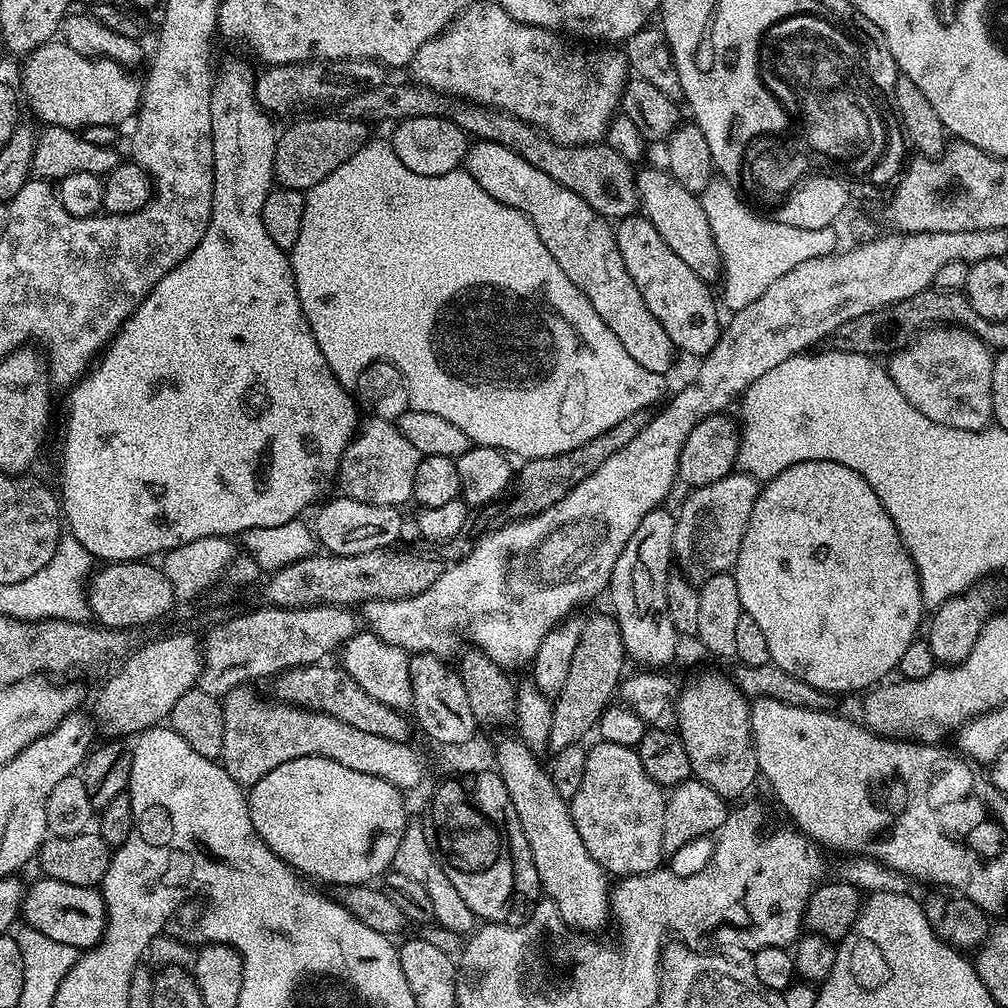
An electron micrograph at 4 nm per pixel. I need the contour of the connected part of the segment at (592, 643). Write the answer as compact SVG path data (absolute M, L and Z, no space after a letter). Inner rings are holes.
M611 615L587 617L578 650L570 662L570 675L566 686L554 698L549 749L559 750L571 744L581 743L588 731L595 729L601 716L609 711L608 703L617 695L625 675L626 653L620 626Z

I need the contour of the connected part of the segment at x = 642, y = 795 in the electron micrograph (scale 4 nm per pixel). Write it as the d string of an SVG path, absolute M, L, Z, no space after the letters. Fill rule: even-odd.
M596 742L588 748L582 787L570 807L586 850L590 850L605 872L623 878L654 872L663 865L660 863L666 859L662 842L665 799L665 789L646 774L635 747Z

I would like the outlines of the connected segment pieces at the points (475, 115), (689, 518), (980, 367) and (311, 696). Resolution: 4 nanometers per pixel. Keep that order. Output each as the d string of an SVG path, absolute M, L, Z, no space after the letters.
M385 82L377 88L365 87L351 96L349 100L339 105L339 115L347 120L392 120L399 122L412 118L430 118L442 116L458 127L469 137L476 140L489 140L506 146L506 150L514 150L530 166L538 166L542 174L550 174L566 190L574 190L586 206L590 206L596 213L609 222L619 222L626 216L635 216L638 212L638 193L636 191L636 172L633 165L626 162L610 146L603 142L598 144L560 144L551 140L543 132L535 129L522 118L497 108L487 108L485 104L478 104L436 92L415 82L408 84L392 84Z
M736 470L731 476L718 482L702 484L691 489L680 512L675 513L676 529L672 543L675 563L687 580L703 582L712 575L731 573L736 566L738 550L754 510L754 502L760 496L761 481Z
M933 326L925 328L909 344L891 353L887 361L888 377L898 390L926 418L942 426L954 426L958 430L983 432L993 423L992 415L992 362L993 349L983 344L976 335L959 326Z
M321 662L319 664L306 664L302 668L290 668L287 672L280 673L275 677L275 696L279 701L293 705L298 708L306 708L309 712L324 712L327 716L338 718L350 726L355 726L365 734L378 734L382 738L391 740L407 741L408 720L399 708L391 708L378 698L370 698L354 678L344 671L343 667L336 668L332 662Z

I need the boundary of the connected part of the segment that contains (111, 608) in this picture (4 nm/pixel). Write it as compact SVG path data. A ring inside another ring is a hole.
M122 560L105 563L101 568L104 568L101 572L96 570L91 573L86 584L91 619L97 625L117 630L133 630L132 628L140 628L143 624L152 624L155 620L162 619L171 610L172 604L177 603L166 574L155 563Z

